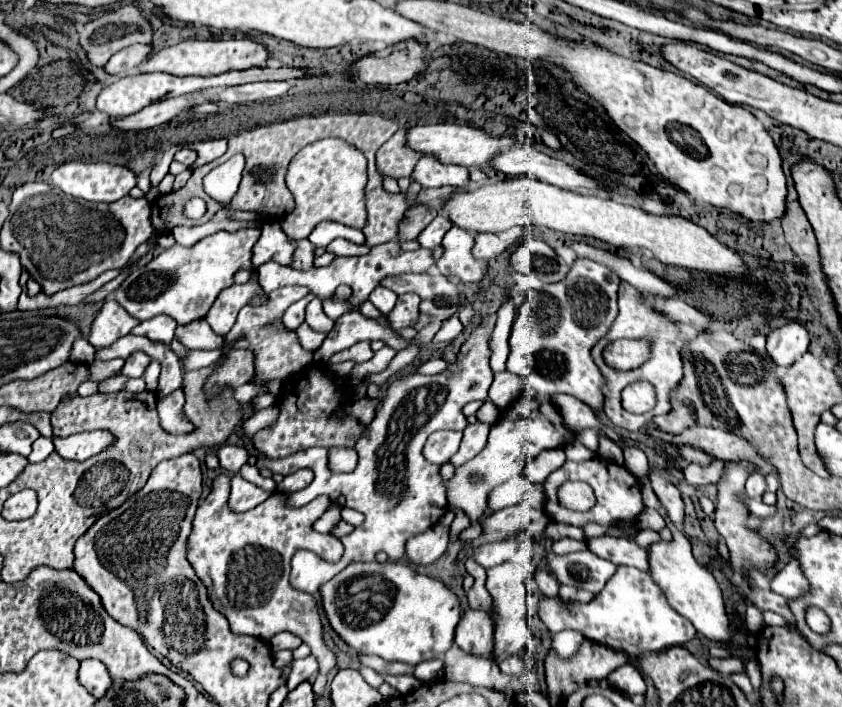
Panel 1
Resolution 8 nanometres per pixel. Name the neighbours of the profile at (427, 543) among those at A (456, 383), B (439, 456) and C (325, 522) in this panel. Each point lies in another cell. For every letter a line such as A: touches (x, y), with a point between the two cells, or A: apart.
A: touches (415, 536)
B: apart
C: apart

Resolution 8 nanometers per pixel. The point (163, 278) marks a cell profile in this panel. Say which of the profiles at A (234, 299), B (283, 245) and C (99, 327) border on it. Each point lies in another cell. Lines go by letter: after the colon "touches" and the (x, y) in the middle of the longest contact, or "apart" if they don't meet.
A: touches (215, 299)
B: touches (252, 247)
C: touches (124, 309)

